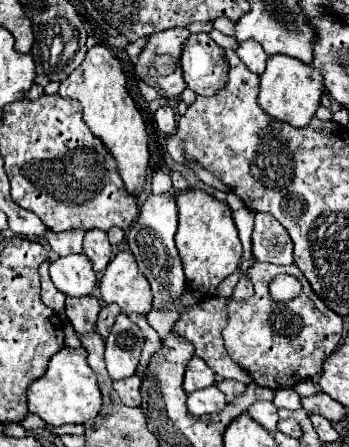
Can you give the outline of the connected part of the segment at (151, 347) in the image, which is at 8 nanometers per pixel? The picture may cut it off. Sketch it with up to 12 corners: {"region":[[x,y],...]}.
{"region":[[130,315],[146,339],[138,373],[146,375],[150,359],[158,353],[162,341],[148,325],[144,315]]}

